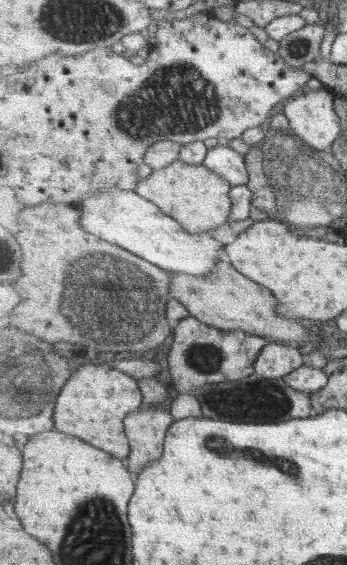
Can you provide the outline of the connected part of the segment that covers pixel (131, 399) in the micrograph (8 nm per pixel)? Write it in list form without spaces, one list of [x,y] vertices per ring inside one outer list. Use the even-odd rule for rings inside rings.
[[[83,366],[73,372],[65,384],[55,406],[55,428],[99,446],[101,450],[127,460],[130,456],[130,439],[126,434],[126,418],[145,405],[138,380],[111,366]]]

